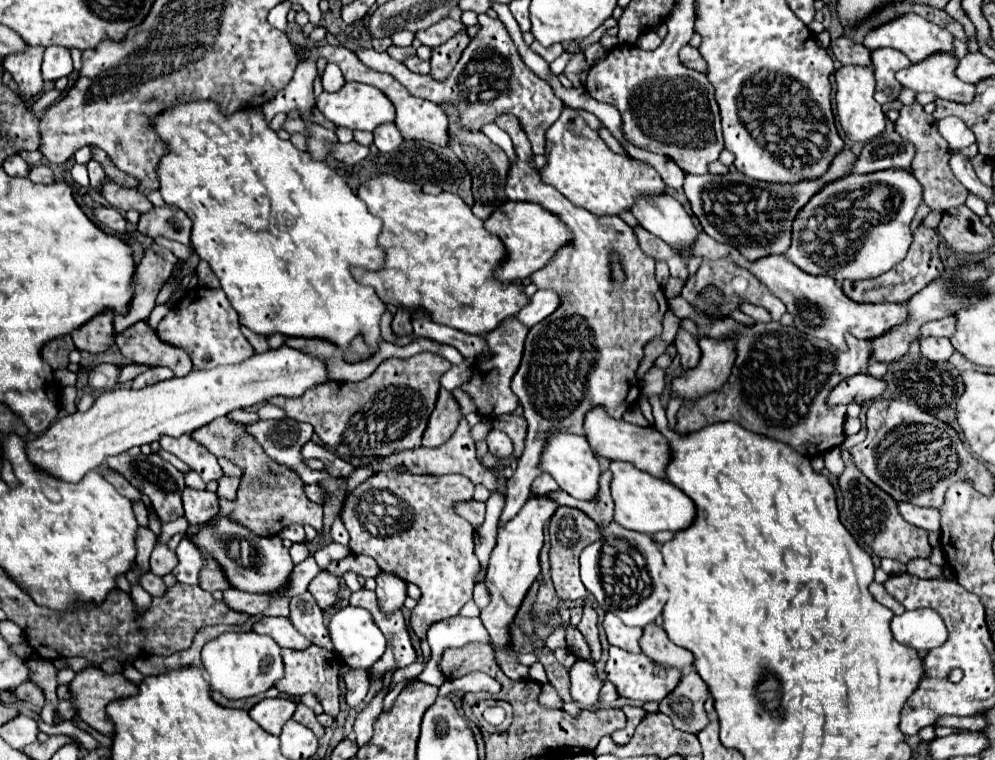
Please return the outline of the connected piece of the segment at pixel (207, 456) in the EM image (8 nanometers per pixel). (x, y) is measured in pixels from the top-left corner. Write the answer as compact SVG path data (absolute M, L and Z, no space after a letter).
M184 434L180 438L172 438L172 436L162 436L160 446L168 452L172 452L174 456L178 456L184 464L190 466L190 470L198 472L200 478L204 482L210 480L220 480L222 478L222 470L220 464L216 460L214 454L210 454L204 446L198 446L196 440L192 440L190 434Z

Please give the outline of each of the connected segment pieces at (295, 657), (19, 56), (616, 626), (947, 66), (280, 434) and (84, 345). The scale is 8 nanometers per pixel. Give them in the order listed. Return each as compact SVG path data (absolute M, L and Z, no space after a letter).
M310 644L304 650L290 650L290 648L282 648L282 660L284 660L284 678L278 680L274 686L284 692L290 694L292 698L298 698L306 692L314 694L318 698L318 702L324 708L324 714L336 718L340 706L338 706L338 698L340 698L340 688L338 688L338 668L340 662L336 658L336 654L332 654L326 648L320 648L316 644Z
M28 46L22 52L8 54L2 60L4 70L8 70L18 84L18 90L24 98L36 98L42 92L42 74L40 74L40 64L42 64L42 54L44 46Z
M606 614L606 618L604 618L604 630L606 630L608 642L612 646L618 646L618 648L628 650L628 652L640 652L638 640L642 636L642 630L624 626L620 622L620 618L616 618L614 614Z
M936 52L928 58L910 64L896 72L896 80L914 92L932 92L938 98L952 102L972 102L974 84L966 84L956 78L956 58L952 54Z
M292 418L258 420L256 424L248 424L248 432L252 432L256 442L264 446L270 458L284 462L286 466L292 466L300 474L304 484L322 484L326 478L330 478L330 474L320 474L302 464L300 448L314 434L314 428L310 424Z
M104 310L98 316L94 316L92 320L88 320L84 326L76 328L72 332L72 340L74 340L76 348L86 350L86 352L106 350L114 340L114 336L112 336L112 318L114 318L114 312Z

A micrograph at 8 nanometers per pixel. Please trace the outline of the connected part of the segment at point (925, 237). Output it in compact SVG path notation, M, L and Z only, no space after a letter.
M918 226L918 230L914 232L914 242L908 248L906 258L896 264L892 270L888 270L888 274L882 274L880 278L870 278L870 280L844 280L842 282L842 290L844 294L858 302L858 304L906 304L914 294L918 294L924 286L928 286L930 282L934 282L936 278L942 276L944 272L944 264L938 256L938 244L940 238L936 234L936 230Z

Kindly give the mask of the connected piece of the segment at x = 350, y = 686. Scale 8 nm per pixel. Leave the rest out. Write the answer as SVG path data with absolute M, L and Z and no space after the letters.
M352 668L346 676L344 676L344 682L346 682L346 704L350 708L356 708L360 706L360 702L366 698L366 692L368 692L368 674L364 674L364 670L360 668Z

